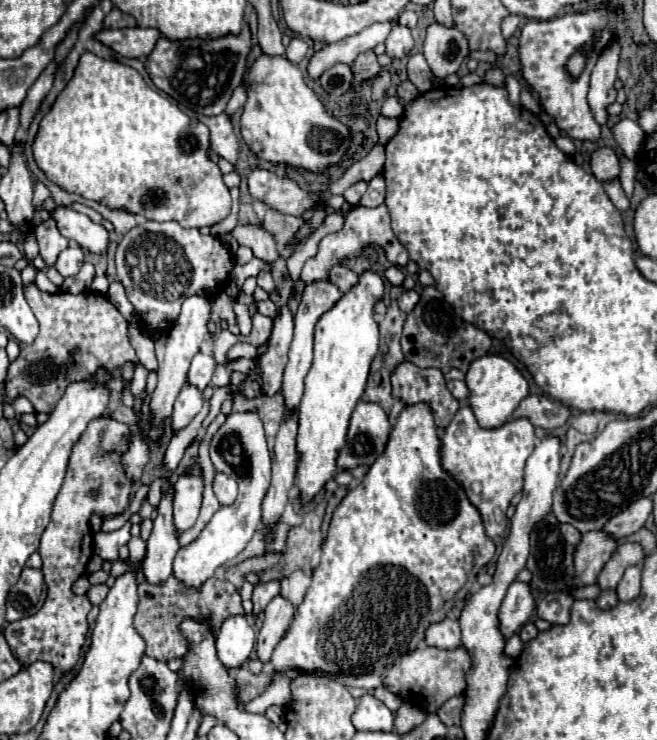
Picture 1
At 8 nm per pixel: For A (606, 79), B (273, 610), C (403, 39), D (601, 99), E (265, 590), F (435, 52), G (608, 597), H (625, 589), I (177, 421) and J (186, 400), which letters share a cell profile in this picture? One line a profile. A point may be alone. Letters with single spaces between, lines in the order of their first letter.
A D
B
C
E
F
G
H
I J

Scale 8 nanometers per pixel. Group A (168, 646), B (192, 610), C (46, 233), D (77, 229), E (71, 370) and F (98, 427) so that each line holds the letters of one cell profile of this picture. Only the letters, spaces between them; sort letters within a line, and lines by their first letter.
A B
C
D
E
F

